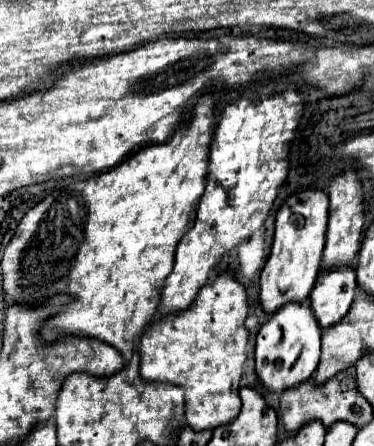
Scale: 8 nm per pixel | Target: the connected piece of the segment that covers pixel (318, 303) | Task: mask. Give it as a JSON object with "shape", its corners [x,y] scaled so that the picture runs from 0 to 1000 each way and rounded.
{"shape":[[[893,605],[893,614],[856,614],[829,659],[829,691],[856,735],[904,726],[947,673],[947,605]]]}

